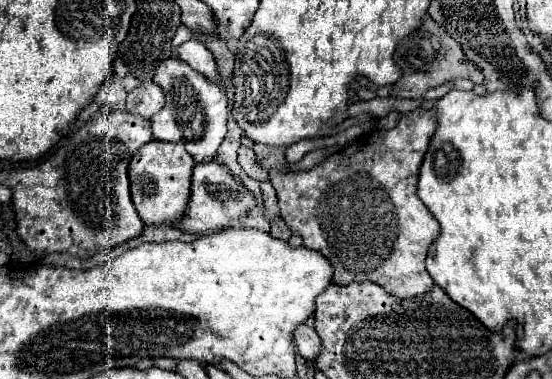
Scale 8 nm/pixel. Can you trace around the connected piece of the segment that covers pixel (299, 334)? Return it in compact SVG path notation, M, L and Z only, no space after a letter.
M306 324L298 326L294 330L294 340L296 340L296 348L298 348L298 354L310 362L316 362L320 350L322 350L322 342L320 342L320 336L316 334L314 328L308 328Z

